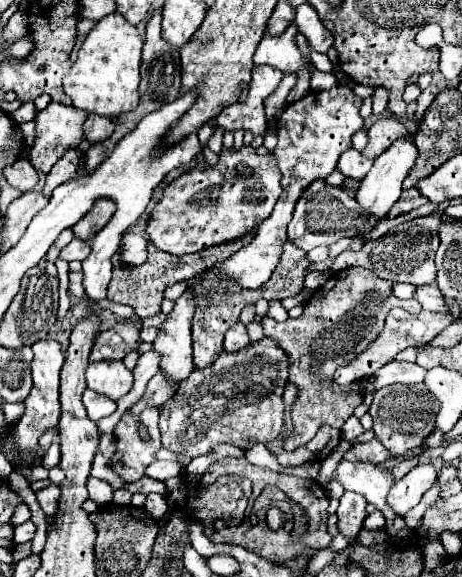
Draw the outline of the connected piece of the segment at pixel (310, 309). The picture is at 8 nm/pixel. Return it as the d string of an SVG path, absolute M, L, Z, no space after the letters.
M345 268L331 274L331 278L309 296L299 318L289 318L285 322L275 322L273 318L261 320L263 332L287 352L289 382L297 386L297 398L291 408L293 434L283 440L285 450L297 450L299 446L307 444L323 424L341 428L343 422L361 404L363 398L359 394L331 394L327 384L321 380L333 378L341 364L347 364L357 354L361 354L381 334L387 312L395 306L407 308L411 314L421 312L421 306L415 304L415 300L395 298L391 292L391 282L377 278L365 268Z

